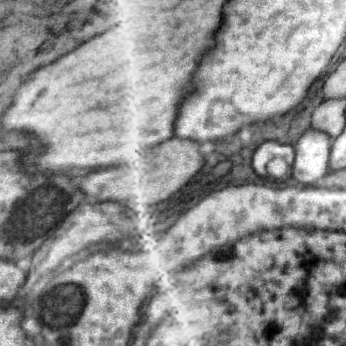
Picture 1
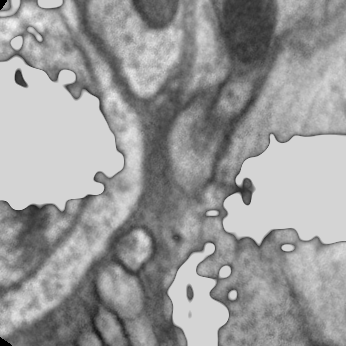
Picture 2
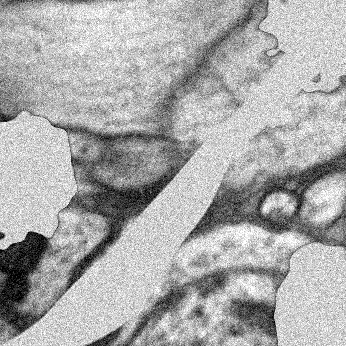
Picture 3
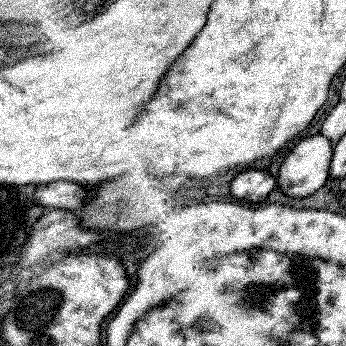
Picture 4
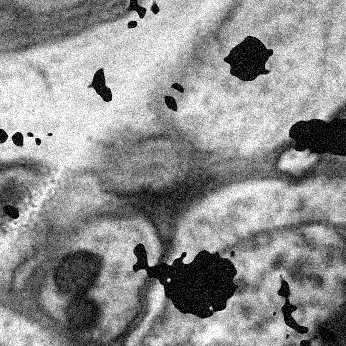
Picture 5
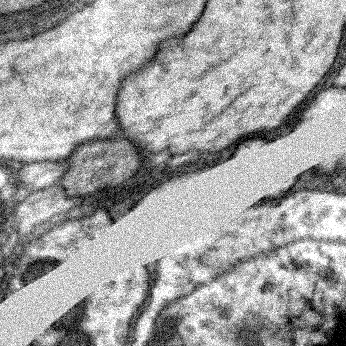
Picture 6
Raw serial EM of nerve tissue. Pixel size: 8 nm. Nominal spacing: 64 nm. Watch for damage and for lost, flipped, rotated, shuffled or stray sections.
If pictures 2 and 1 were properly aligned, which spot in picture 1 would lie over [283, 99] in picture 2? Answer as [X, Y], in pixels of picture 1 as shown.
[70, 146]

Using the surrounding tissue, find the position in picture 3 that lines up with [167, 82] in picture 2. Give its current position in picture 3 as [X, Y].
[91, 211]

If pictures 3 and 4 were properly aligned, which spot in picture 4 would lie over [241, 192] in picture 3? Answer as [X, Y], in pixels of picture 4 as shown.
[209, 175]

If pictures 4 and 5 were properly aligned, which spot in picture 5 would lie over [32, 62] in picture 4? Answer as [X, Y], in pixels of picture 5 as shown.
[51, 42]

